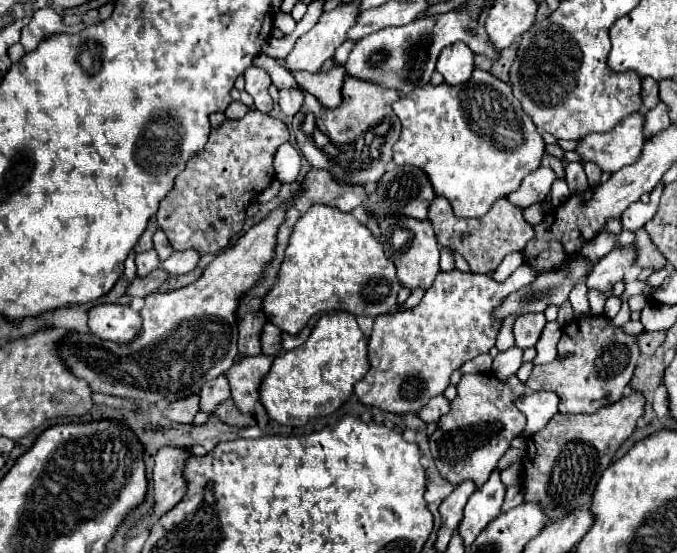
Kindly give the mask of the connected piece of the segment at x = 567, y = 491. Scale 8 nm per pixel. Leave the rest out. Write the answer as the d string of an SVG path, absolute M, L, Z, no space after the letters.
M639 390L599 408L593 414L557 412L543 432L527 438L527 462L523 462L525 502L539 502L551 520L559 520L571 510L591 506L595 486L611 464L617 448L633 434L637 420L645 412L645 398Z

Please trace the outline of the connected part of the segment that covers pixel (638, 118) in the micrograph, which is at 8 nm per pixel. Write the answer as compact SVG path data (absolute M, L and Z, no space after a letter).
M639 112L623 118L611 132L585 136L577 148L583 162L595 162L605 172L617 172L619 168L639 160L643 150L645 118Z

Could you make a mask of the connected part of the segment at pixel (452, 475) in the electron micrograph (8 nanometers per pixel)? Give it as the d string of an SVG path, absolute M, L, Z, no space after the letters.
M493 372L465 374L457 384L457 398L451 402L451 412L439 418L439 430L431 434L429 444L439 474L453 486L463 480L473 480L483 486L497 462L509 450L511 440L525 430L525 416L517 410L515 400L525 394L525 382L517 376L499 380Z

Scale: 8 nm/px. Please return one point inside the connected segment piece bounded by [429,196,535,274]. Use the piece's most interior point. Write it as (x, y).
(483, 242)

